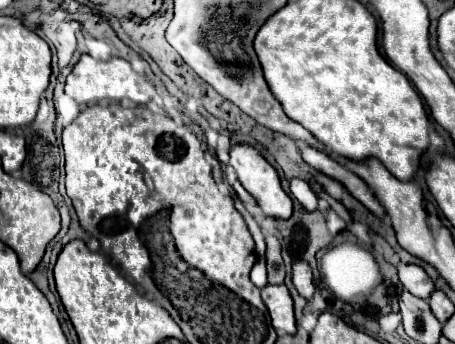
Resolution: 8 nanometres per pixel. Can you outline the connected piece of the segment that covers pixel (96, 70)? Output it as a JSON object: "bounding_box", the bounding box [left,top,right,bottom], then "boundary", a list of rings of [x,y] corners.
{"bounding_box":[66,54,156,106],"boundary":[[[82,54],[66,78],[66,94],[70,98],[74,98],[78,104],[92,104],[102,98],[122,100],[128,96],[128,100],[144,106],[156,98],[156,88],[144,76],[134,72],[130,68],[130,64],[122,58],[110,58],[110,60],[102,62],[102,60],[94,60],[88,54]]]}

